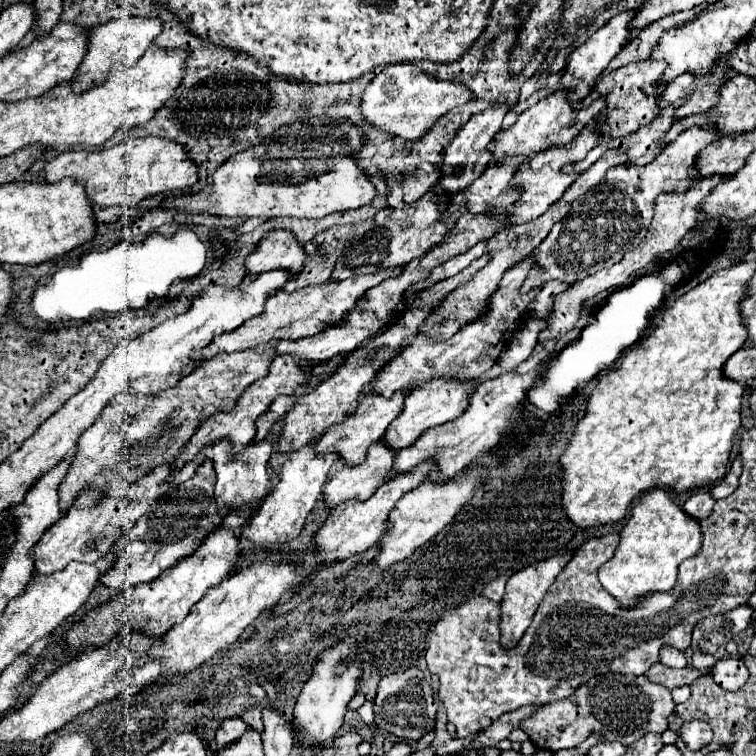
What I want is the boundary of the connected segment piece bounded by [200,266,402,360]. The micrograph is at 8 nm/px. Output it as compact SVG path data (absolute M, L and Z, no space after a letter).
M394 266L394 268L386 268L386 270L378 270L374 274L354 274L346 280L334 282L322 282L322 284L314 284L314 286L304 286L300 290L294 292L286 292L286 290L278 290L274 296L268 298L266 308L260 316L250 318L248 322L244 322L240 328L228 332L228 334L220 334L214 338L212 346L208 346L200 358L208 360L220 352L236 352L236 350L246 350L246 348L254 348L258 344L266 344L270 340L298 340L298 338L306 338L306 336L314 336L318 332L324 330L324 326L334 324L334 322L322 322L324 318L320 314L338 314L340 318L352 310L352 306L366 294L366 290L370 290L372 286L378 286L380 282L388 280L388 278L396 278L402 274L402 266Z

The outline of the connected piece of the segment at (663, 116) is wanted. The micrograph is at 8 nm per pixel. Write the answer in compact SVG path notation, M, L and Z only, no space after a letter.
M670 104L650 124L642 126L634 134L620 138L618 148L626 150L628 164L640 164L640 166L648 164L662 152L662 148L666 148L666 144L660 144L660 142L662 142L664 134L670 130L670 126L676 122L674 110L676 110L676 106Z

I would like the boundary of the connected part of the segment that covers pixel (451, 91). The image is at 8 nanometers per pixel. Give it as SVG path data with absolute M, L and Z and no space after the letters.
M408 62L390 64L380 74L376 74L374 80L370 80L370 84L366 86L358 110L374 128L392 136L400 136L404 140L418 140L434 126L440 116L444 116L454 106L468 102L470 98L472 92L466 86L436 80L424 74L416 64Z

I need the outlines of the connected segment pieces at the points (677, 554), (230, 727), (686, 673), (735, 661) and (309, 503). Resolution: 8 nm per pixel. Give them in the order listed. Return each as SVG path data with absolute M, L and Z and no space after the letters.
M666 490L646 492L634 506L630 520L620 532L620 544L616 554L602 564L598 576L602 586L618 600L622 606L634 606L638 596L646 592L668 592L676 584L676 570L686 560L700 552L702 530L700 522L688 514L672 500Z
M240 716L226 718L216 732L216 748L226 746L226 742L234 742L236 738L240 738L240 734L244 734L244 730L248 730L248 724Z
M656 664L652 666L646 676L650 682L656 682L656 684L662 684L670 690L674 688L680 688L680 686L686 686L686 684L692 684L702 672L694 670L694 668L682 668L682 670L674 670L674 668L668 668L664 664Z
M726 656L726 658L722 658L722 660L716 662L716 666L712 670L712 678L724 690L736 692L748 680L748 668L744 666L744 662L740 658Z
M312 440L298 450L274 452L270 456L270 468L280 470L280 482L268 494L268 498L264 498L258 514L254 514L252 520L246 524L242 538L250 540L252 544L256 544L260 548L274 550L274 548L282 548L288 540L298 536L308 512L314 508L314 504L322 492L328 470L338 460L336 452L332 452L332 454L316 452L316 444L318 444L318 440Z

